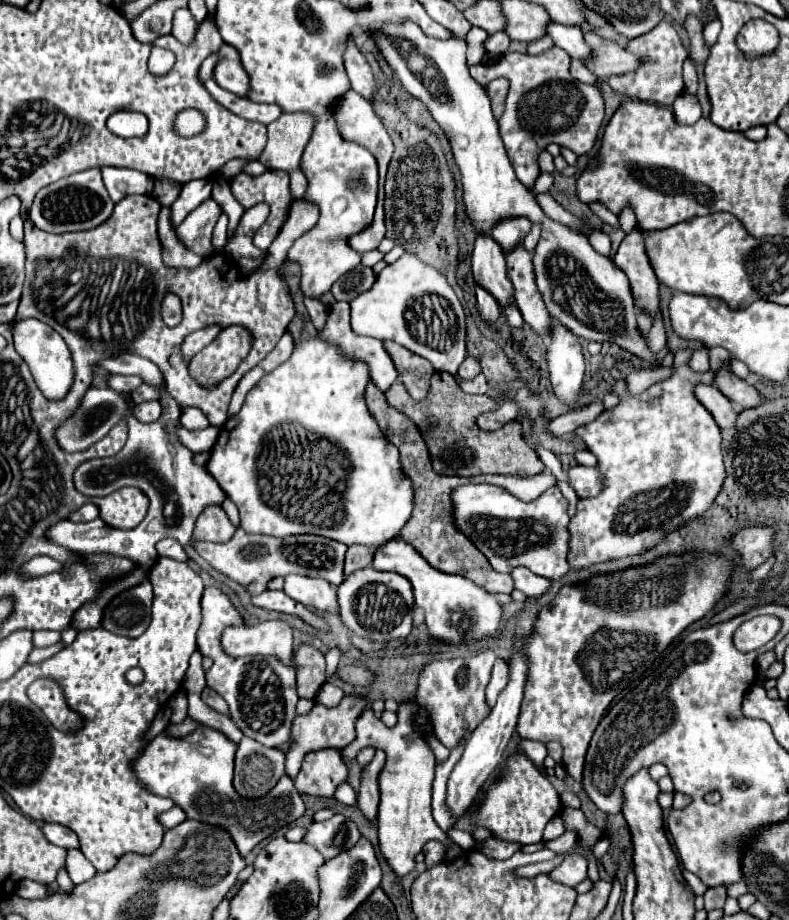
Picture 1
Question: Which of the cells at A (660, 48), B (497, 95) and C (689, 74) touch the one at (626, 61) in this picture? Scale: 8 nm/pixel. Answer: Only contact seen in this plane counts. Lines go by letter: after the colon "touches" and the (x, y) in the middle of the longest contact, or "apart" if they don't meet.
A: touches (630, 71)
B: apart
C: apart

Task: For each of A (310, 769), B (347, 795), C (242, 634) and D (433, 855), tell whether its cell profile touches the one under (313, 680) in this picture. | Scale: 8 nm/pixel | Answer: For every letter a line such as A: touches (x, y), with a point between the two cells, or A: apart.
A: apart
B: apart
C: touches (291, 656)
D: apart

